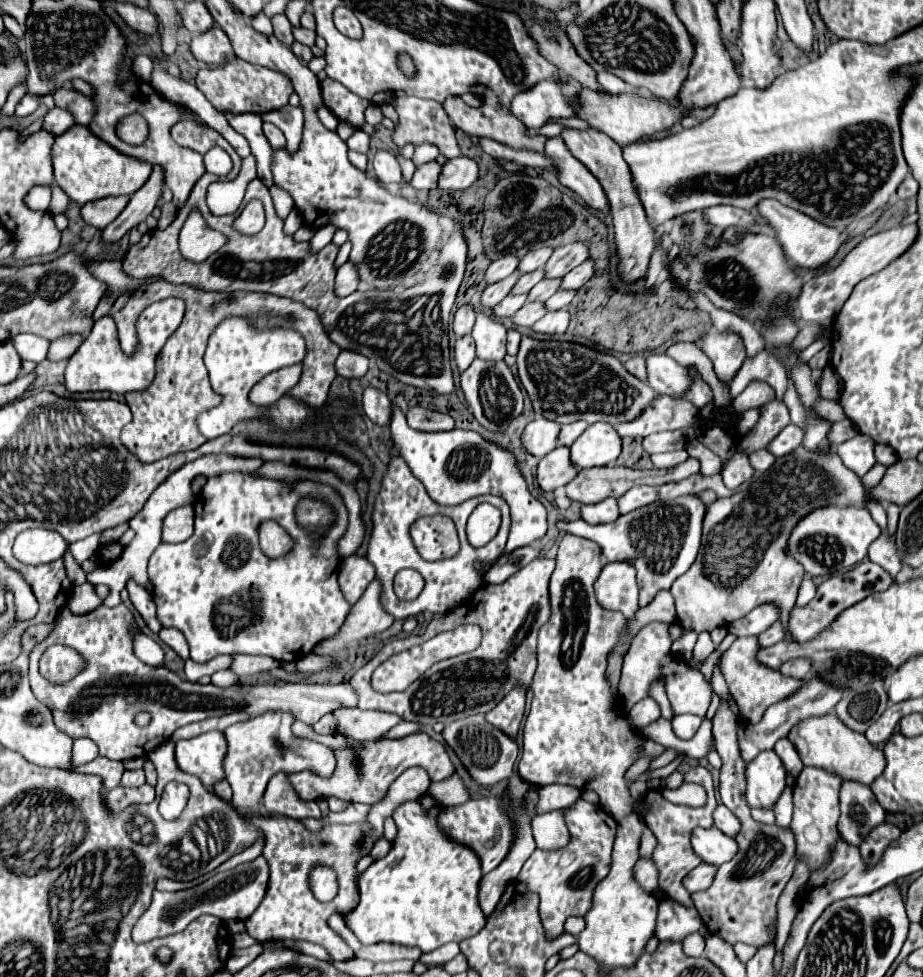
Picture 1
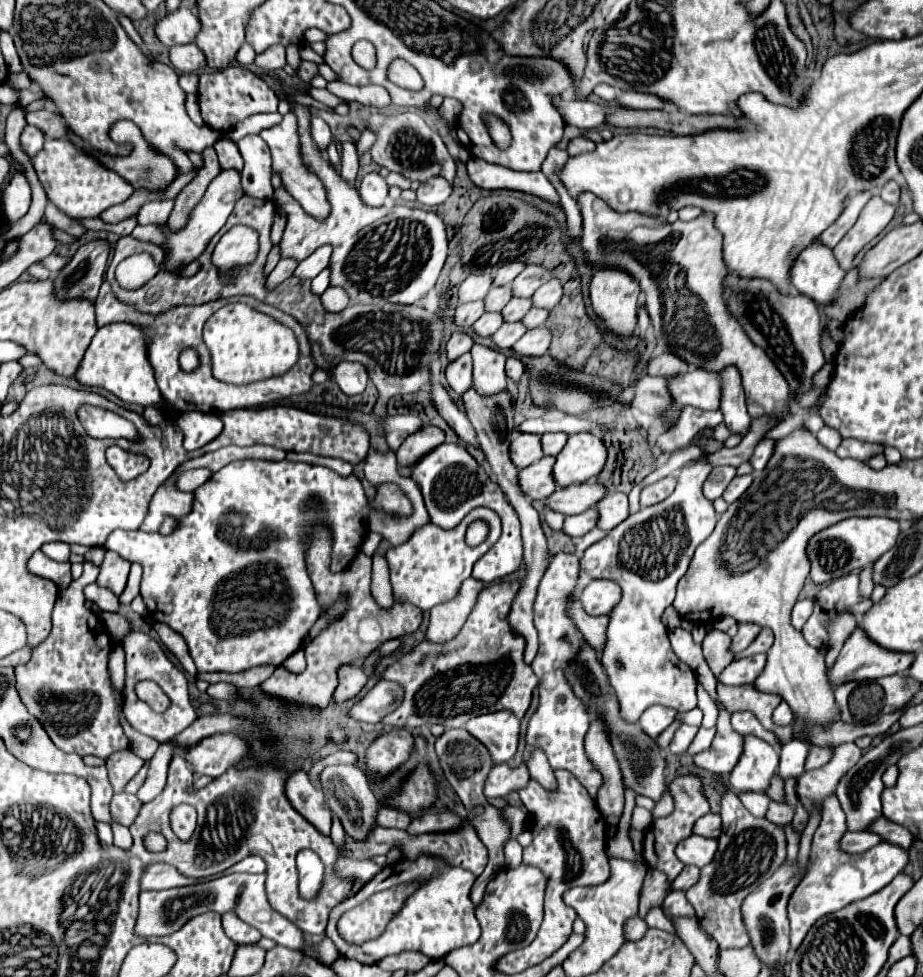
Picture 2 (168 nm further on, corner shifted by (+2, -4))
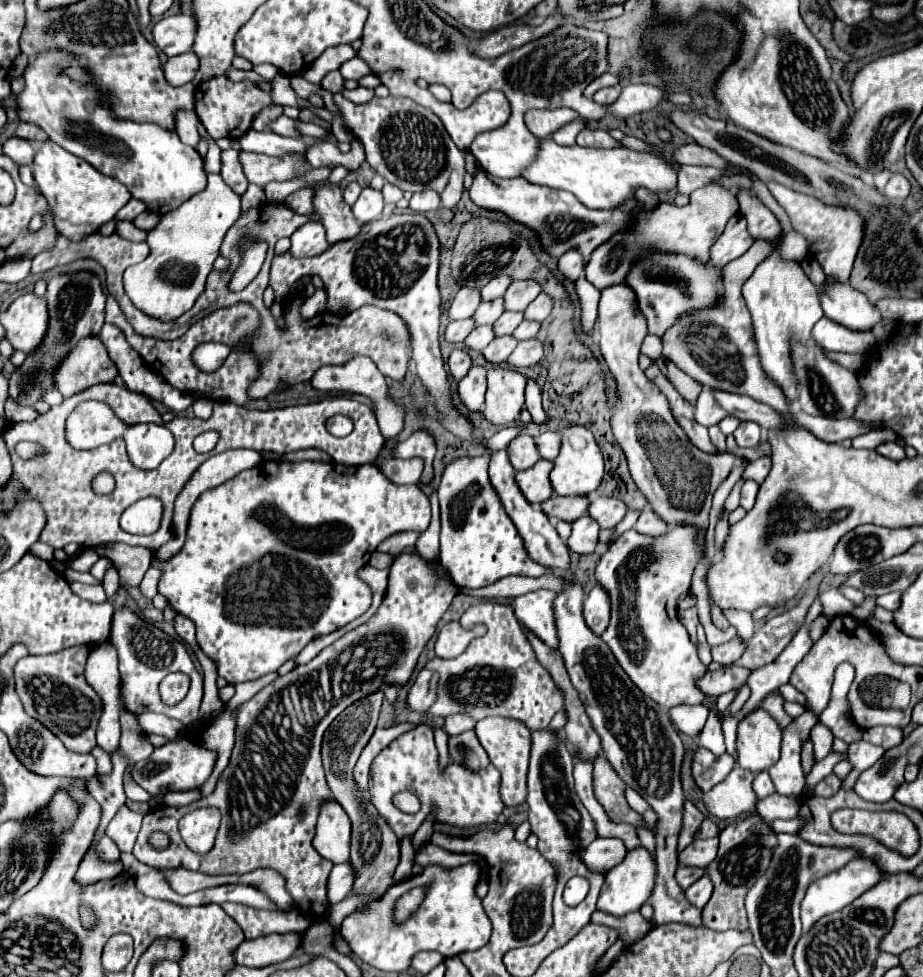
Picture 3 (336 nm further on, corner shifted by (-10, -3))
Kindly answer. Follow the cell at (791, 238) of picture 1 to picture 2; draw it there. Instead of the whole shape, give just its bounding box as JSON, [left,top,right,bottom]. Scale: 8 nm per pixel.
[790,238,846,306]

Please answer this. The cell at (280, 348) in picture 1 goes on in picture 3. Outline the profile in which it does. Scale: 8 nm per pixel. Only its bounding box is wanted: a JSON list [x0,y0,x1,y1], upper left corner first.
[194,431,218,453]

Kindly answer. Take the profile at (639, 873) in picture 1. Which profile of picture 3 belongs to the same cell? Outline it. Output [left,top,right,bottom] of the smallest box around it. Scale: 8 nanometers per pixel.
[582,839,626,873]

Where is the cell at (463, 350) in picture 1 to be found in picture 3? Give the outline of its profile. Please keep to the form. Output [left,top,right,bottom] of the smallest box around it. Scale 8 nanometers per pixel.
[458,367,486,411]

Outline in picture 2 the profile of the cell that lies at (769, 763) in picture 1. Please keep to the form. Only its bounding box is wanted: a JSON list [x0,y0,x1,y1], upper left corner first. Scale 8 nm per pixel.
[728,736,778,792]

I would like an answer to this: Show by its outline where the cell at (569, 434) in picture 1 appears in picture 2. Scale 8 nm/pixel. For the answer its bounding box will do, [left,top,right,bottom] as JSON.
[542,432,568,456]

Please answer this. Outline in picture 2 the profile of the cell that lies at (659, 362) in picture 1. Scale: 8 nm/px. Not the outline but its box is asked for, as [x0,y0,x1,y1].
[666,368,720,410]

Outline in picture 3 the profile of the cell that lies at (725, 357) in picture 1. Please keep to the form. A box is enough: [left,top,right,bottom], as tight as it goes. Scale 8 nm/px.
[734,421,762,447]

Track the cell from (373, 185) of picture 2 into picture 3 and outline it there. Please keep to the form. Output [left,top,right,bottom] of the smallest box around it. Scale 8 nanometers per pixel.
[352,187,384,225]

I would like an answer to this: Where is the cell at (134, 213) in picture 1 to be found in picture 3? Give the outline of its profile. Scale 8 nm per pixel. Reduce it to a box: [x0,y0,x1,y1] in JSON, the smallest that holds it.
[8,273,106,407]

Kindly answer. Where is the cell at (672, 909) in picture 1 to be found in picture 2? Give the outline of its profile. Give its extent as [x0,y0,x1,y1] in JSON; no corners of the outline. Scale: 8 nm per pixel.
[662,890,694,920]

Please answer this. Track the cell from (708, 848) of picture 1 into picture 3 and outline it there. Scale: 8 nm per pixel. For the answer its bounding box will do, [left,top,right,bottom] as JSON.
[678,837,718,869]

